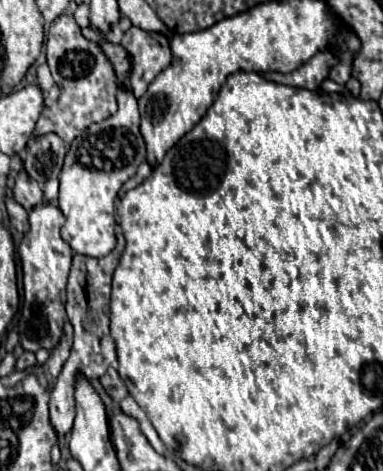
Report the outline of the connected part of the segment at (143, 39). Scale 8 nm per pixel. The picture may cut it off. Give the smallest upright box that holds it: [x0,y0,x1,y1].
[122,27,172,99]

